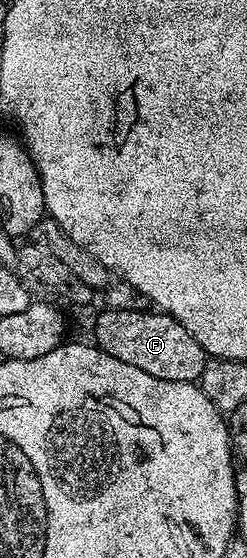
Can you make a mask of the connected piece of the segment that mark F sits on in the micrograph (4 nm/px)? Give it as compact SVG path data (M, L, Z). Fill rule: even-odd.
M156 309L147 311L111 311L102 310L97 324L93 327L96 346L106 351L111 357L119 357L119 361L127 361L127 365L135 365L135 369L143 369L143 373L151 373L151 377L163 377L163 381L187 381L197 383L200 380L207 362L207 356L199 341L179 325L171 316Z

